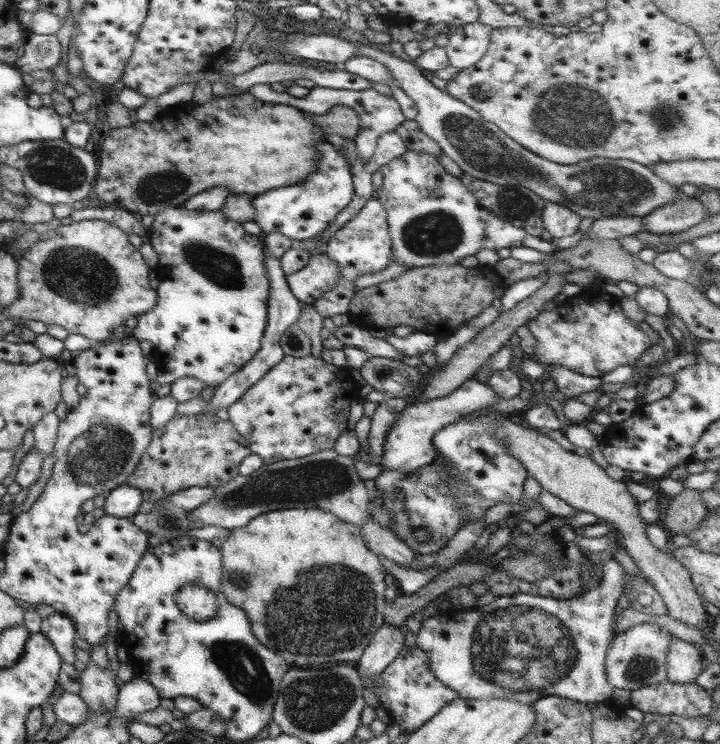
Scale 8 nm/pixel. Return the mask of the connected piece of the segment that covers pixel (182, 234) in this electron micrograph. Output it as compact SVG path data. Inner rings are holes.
M181 205L159 210L147 232L148 243L157 253L156 270L161 276L155 289L157 303L150 312L137 316L136 326L128 336L151 342L153 349L166 361L166 364L156 366L157 375L150 381L149 388L154 392L158 385L169 384L183 376L197 378L205 387L217 387L259 351L269 292L267 271L263 267L264 241L247 234L241 223L225 218L221 210L193 212L181 210Z

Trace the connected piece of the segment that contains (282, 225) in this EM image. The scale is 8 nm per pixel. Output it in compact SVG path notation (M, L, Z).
M319 141L315 145L315 150L317 152L314 172L307 174L303 181L295 185L263 191L251 199L251 206L255 210L255 219L252 221L264 234L279 232L292 241L317 236L351 200L353 185L348 158L340 147L336 147L331 141Z

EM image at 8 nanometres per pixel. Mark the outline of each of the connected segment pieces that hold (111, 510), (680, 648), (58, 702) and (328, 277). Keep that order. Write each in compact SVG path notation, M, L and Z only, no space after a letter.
M125 482L105 494L105 503L102 509L105 515L129 520L138 513L141 502L141 491Z
M669 632L667 634L670 636L670 640L665 659L666 679L669 682L677 682L677 684L694 682L702 671L703 656L698 646L681 641Z
M54 691L45 698L45 705L51 704L55 720L73 726L83 724L87 720L87 705L78 694L62 692L56 695Z
M322 252L311 255L301 270L285 275L285 282L300 304L312 305L335 285L337 273L339 266Z

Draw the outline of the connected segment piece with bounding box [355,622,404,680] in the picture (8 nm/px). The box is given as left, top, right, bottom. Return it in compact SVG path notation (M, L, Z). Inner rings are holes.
M383 622L377 629L369 645L355 661L359 668L358 673L367 680L379 676L381 670L400 654L404 641L398 627L393 628Z

